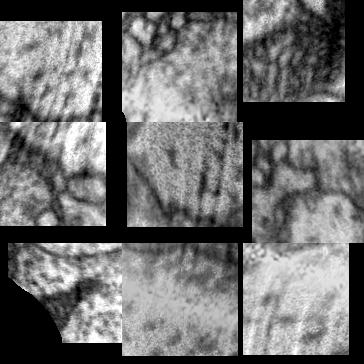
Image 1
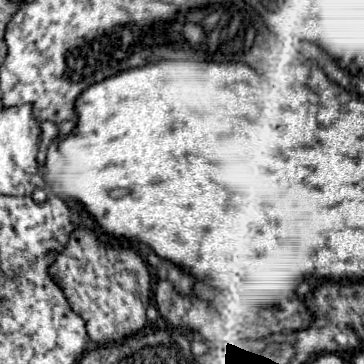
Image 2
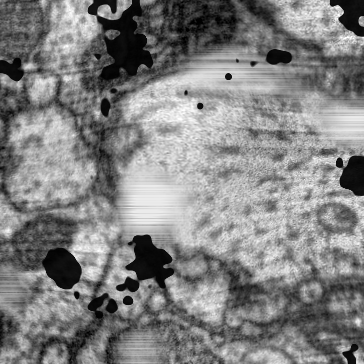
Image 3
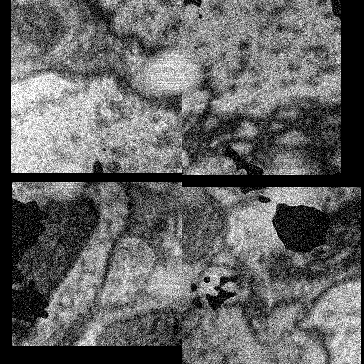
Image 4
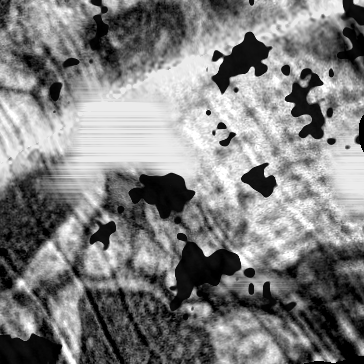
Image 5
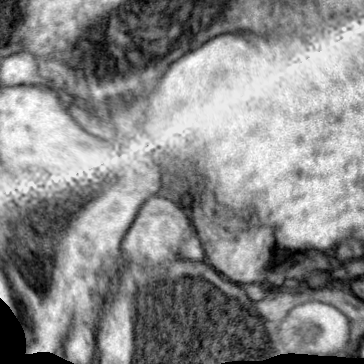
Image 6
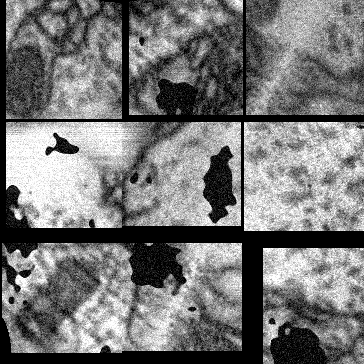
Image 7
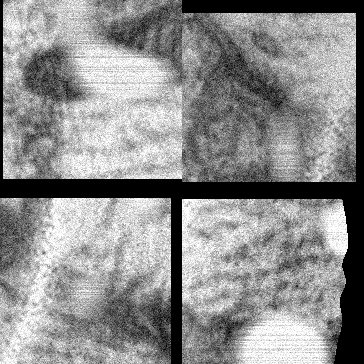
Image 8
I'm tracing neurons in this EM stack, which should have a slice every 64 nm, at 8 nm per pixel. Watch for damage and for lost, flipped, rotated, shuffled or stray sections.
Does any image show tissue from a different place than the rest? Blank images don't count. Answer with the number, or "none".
none

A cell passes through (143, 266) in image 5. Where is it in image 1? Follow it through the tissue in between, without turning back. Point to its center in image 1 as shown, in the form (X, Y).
(48, 221)

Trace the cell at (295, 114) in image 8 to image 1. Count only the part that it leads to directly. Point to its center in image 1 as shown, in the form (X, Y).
(84, 187)

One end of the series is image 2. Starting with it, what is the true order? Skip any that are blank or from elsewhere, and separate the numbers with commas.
2, 8, 1, 7, 3, 6, 4, 5

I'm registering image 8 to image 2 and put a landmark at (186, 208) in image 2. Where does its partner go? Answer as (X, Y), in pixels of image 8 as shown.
(314, 68)

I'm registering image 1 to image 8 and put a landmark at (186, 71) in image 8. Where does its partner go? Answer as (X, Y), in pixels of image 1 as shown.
(112, 292)

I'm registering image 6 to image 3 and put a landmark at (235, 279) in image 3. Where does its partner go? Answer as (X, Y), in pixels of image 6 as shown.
(274, 242)

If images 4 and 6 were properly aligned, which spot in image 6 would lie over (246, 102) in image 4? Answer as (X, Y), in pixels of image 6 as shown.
(306, 230)

